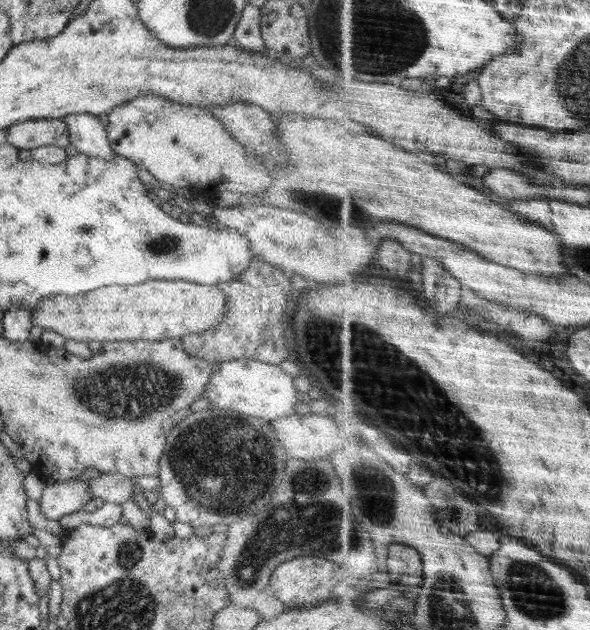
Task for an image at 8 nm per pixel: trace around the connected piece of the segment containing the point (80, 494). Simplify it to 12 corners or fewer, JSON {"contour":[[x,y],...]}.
{"contour":[[51,481],[39,508],[48,519],[79,511],[95,501],[88,481]]}

